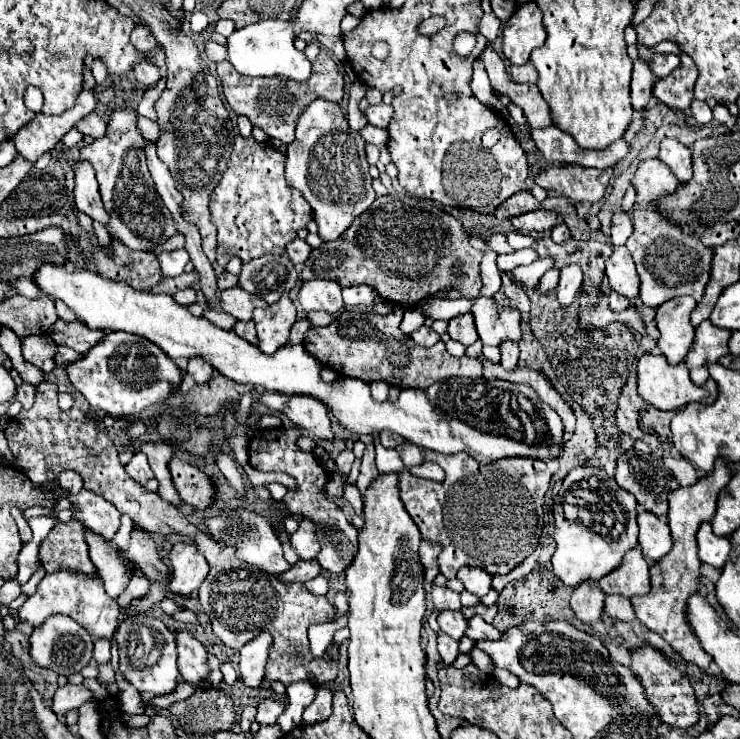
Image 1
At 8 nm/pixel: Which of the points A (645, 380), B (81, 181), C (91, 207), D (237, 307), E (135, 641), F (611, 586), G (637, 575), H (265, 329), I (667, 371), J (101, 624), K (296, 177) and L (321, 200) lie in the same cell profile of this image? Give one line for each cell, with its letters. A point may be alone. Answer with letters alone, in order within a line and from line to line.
A I
B C
D
E
F G
H
J
K L

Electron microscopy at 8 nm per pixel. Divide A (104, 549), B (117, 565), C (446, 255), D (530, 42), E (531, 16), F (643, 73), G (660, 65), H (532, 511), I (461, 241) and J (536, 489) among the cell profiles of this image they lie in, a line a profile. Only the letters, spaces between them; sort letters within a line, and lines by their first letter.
A B
C I
D E
F
G
H J

